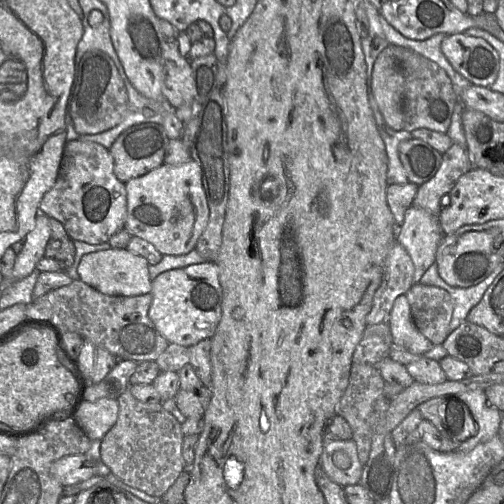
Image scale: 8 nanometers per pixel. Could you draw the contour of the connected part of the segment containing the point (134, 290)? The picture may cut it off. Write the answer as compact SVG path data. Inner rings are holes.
M109 248L87 253L82 256L77 273L79 280L110 296L138 296L150 293L152 288L148 261L128 249Z

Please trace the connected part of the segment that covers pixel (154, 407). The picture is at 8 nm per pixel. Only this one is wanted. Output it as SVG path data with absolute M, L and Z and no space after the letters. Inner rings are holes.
M129 388L118 397L117 401L119 405L117 421L101 440L101 462L126 485L161 498L186 468L182 456L185 435L181 430L181 423L165 410L161 403L144 403L137 400Z

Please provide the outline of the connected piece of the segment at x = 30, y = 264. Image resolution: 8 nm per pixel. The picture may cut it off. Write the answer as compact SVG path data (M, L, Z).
M38 213L35 227L24 238L22 250L17 254L11 277L2 278L1 290L31 274L37 263L44 257L50 239L49 217Z

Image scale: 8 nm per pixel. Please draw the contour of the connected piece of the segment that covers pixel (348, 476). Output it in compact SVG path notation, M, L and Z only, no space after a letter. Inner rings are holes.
M351 439L325 441L320 466L332 481L345 487L360 483L364 465L359 461L356 443Z

